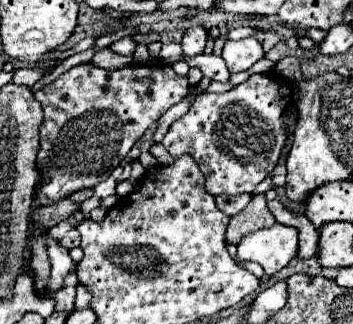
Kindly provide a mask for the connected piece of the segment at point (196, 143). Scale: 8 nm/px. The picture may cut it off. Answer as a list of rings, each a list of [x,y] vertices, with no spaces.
[[[252,74],[246,82],[224,94],[200,94],[190,110],[172,124],[162,144],[174,158],[184,154],[194,158],[206,176],[206,190],[212,196],[252,194],[278,164],[286,142],[282,116],[292,100],[292,90],[278,84],[270,74]]]

